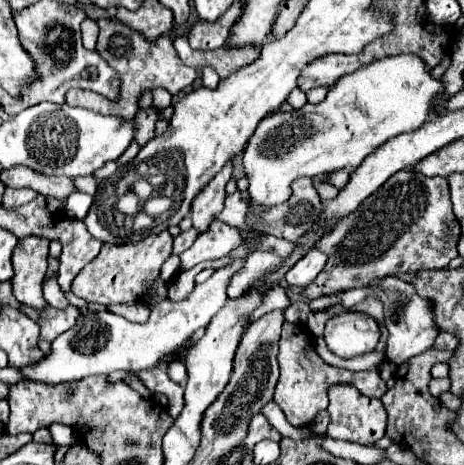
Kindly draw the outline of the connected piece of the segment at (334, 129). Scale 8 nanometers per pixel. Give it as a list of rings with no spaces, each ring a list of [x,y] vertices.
[[[394,55],[378,59],[354,73],[340,77],[328,89],[324,101],[316,105],[306,103],[298,111],[284,111],[266,117],[250,137],[244,153],[244,173],[250,179],[248,193],[252,199],[252,211],[262,213],[272,205],[284,203],[292,193],[292,181],[298,177],[320,177],[336,169],[356,169],[366,155],[376,151],[376,147],[388,139],[418,129],[426,121],[432,97],[436,97],[436,93],[444,93],[442,81],[430,75],[430,69],[420,61],[420,57]]]

